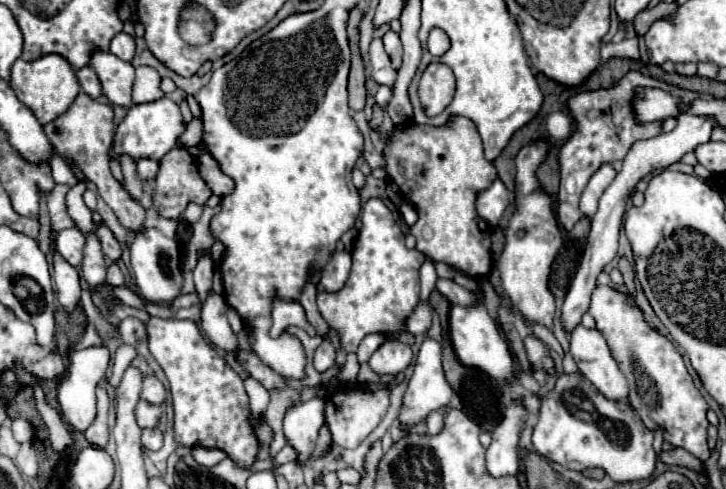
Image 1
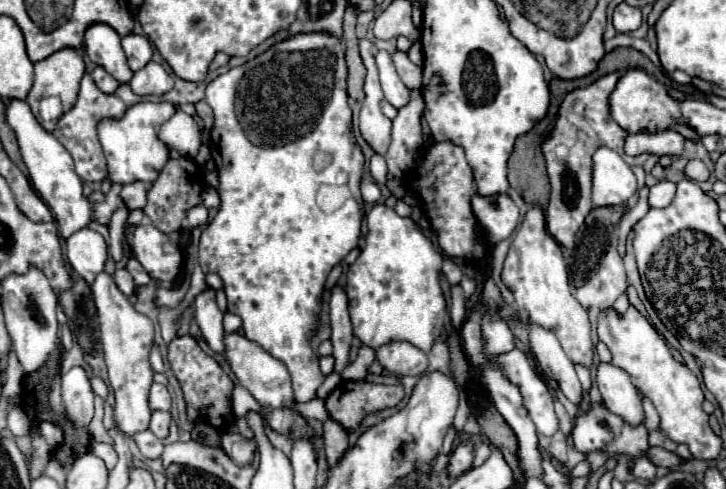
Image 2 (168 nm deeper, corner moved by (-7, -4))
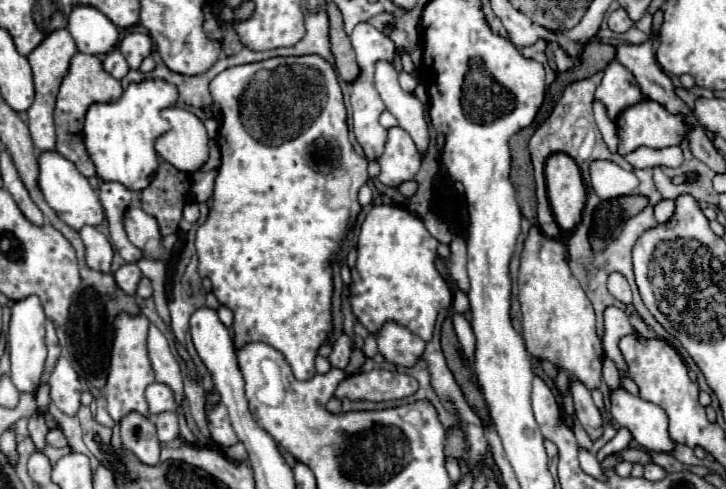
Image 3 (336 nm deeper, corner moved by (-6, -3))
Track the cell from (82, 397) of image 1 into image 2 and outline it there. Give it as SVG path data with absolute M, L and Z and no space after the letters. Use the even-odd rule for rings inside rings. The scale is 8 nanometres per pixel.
M73 367L61 375L61 399L69 419L75 425L79 427L89 425L93 417L95 395L91 391L89 377L81 367Z

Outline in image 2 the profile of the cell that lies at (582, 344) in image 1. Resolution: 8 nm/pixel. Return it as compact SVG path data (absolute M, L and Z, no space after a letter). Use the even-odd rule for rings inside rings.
M601 363L597 367L597 387L611 413L619 415L631 427L645 423L641 393L635 389L625 371L619 371L611 363Z

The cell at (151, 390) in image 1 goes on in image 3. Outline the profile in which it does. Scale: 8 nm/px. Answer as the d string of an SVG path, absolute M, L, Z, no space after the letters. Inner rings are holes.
M150 384L146 388L146 400L150 406L150 414L160 414L160 412L168 412L168 410L176 410L176 402L174 402L174 394L168 386L164 384Z

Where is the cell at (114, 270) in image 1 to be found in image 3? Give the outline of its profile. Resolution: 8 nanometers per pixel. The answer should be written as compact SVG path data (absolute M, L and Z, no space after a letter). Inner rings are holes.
M124 264L124 266L120 266L118 272L114 272L114 280L116 280L118 288L122 292L126 292L128 296L136 294L136 286L140 282L140 276L142 276L142 272L136 264Z

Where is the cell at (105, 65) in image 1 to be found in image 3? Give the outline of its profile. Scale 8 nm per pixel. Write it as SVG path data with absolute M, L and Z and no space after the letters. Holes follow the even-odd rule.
M76 6L72 10L68 32L84 54L108 54L118 44L118 28L92 6Z

